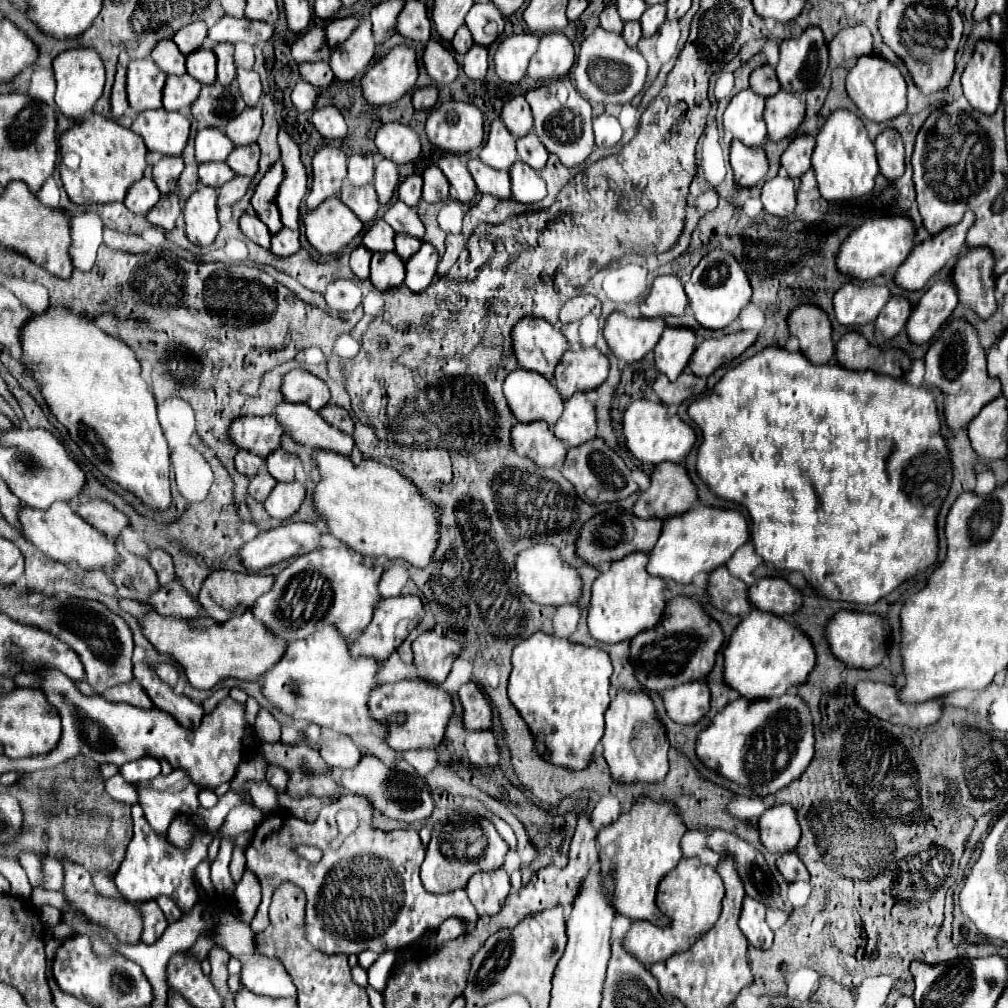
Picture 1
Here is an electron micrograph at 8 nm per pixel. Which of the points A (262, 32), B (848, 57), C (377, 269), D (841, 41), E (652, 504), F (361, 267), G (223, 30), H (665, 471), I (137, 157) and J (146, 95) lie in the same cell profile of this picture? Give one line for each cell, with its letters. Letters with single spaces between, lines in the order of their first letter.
A G
B D
C
E H
F
I
J

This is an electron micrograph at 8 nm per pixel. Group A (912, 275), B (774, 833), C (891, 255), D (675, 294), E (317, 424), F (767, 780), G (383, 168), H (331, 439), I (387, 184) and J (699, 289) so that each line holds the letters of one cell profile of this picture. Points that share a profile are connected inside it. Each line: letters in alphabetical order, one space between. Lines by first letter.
A
B
C
D
E H
F
G I
J

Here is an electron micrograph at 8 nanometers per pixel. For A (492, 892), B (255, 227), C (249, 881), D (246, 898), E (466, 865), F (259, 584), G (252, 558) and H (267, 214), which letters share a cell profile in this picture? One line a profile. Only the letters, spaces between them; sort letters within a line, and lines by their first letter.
A
B
C D
E
F
G
H

